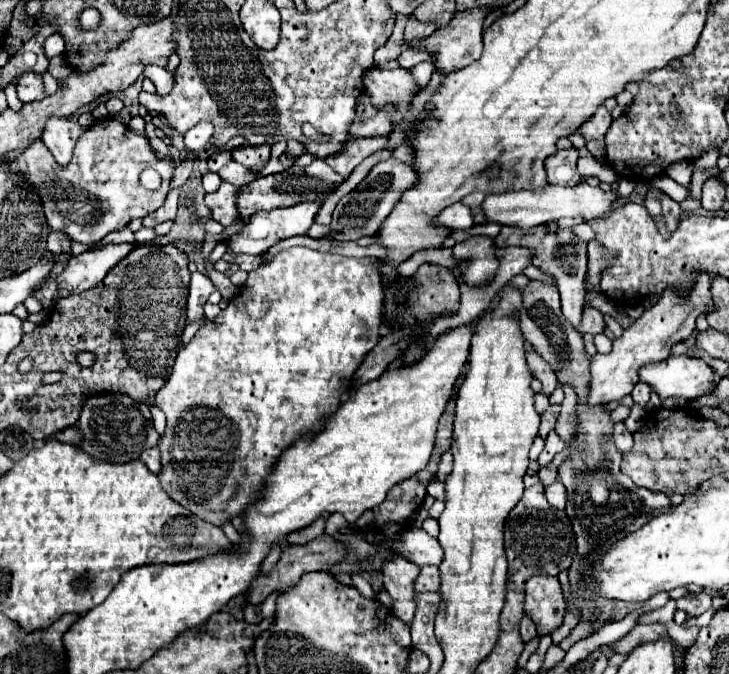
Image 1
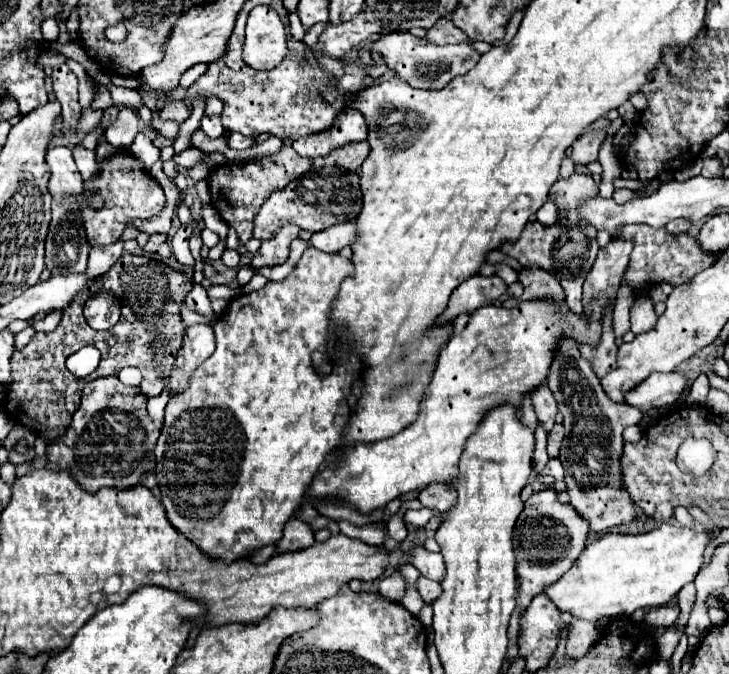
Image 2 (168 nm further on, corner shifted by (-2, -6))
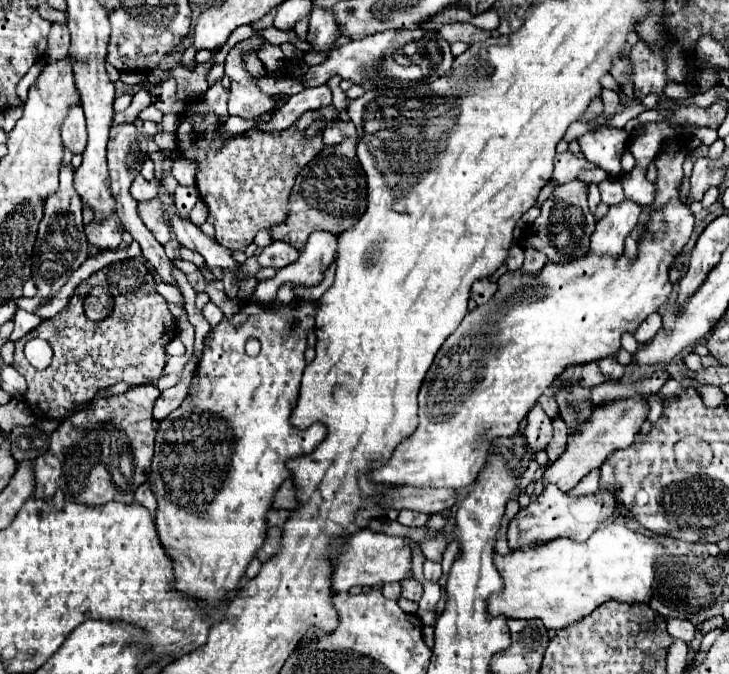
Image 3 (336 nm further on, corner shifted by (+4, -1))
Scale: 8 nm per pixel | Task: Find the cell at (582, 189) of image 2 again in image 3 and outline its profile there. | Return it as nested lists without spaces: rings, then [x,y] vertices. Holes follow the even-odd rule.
[[[574,179],[572,183],[558,185],[540,209],[542,213],[532,223],[534,229],[522,235],[522,245],[530,245],[536,247],[538,251],[544,251],[552,263],[568,263],[588,251],[596,219],[586,201],[586,183]]]

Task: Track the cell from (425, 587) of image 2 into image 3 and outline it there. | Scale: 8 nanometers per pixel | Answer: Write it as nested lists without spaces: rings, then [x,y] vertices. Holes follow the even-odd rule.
[[[406,579],[402,583],[402,597],[412,599],[412,601],[420,601],[420,597],[422,597],[422,585],[416,579]]]

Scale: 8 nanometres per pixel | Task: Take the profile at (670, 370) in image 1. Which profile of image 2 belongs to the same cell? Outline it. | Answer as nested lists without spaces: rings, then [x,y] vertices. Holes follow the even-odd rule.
[[[652,372],[642,384],[626,394],[626,402],[638,408],[674,406],[684,390],[690,388],[688,376],[682,372]]]

